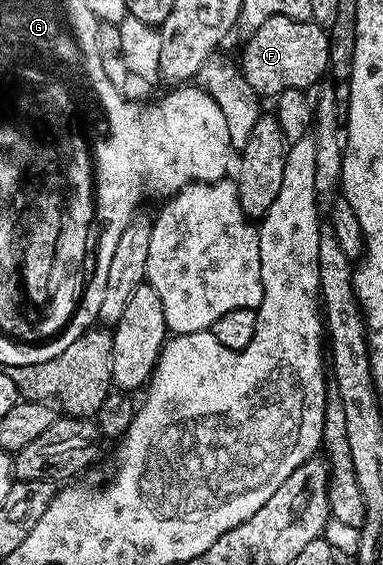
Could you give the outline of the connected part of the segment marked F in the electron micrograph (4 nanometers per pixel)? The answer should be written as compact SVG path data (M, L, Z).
M272 16L257 30L248 33L246 40L249 41L241 52L239 72L258 97L276 98L283 90L292 88L309 90L326 75L329 67L329 34L311 19L292 20L289 16Z

